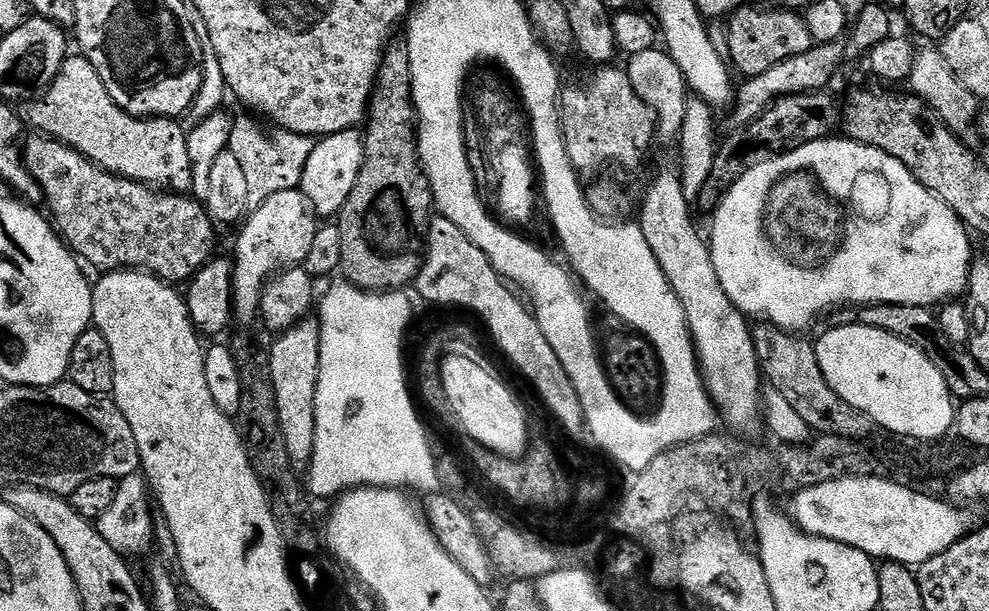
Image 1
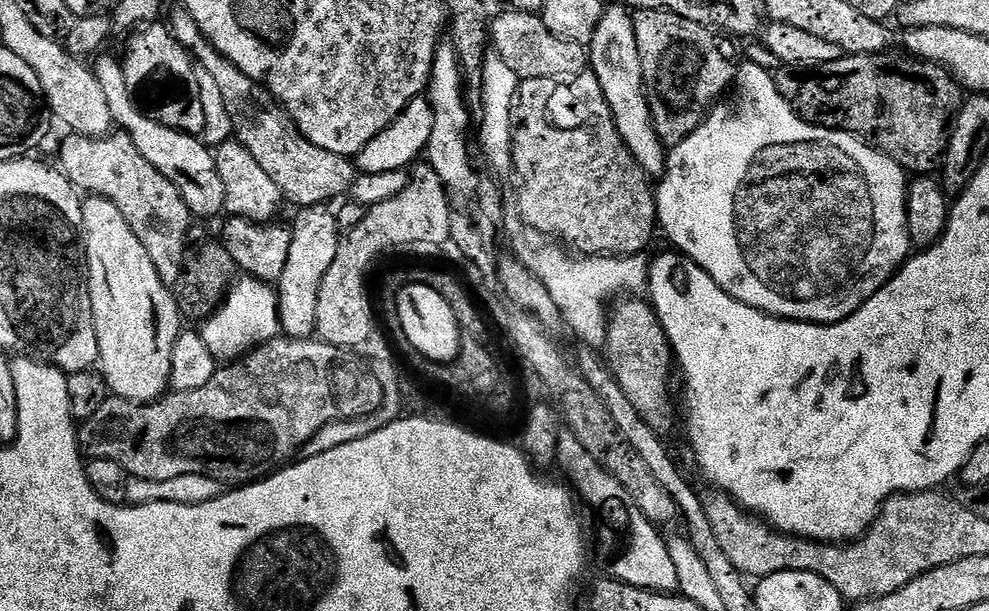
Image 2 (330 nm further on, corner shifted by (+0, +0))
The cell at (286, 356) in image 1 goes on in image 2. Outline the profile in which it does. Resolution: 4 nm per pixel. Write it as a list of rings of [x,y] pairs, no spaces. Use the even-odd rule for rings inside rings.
[[[325,204],[297,209],[294,222],[291,221],[292,230],[289,261],[282,272],[282,278],[277,281],[277,304],[279,306],[279,318],[281,331],[292,339],[309,339],[315,335],[318,312],[318,290],[321,289],[322,278],[330,265],[334,262],[334,255],[337,253],[337,246],[340,245],[342,232],[338,227],[335,211]]]

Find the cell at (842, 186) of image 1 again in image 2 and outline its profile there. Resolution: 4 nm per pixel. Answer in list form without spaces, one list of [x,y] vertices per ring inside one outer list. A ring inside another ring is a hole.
[[[760,64],[739,65],[731,96],[729,104],[717,104],[705,116],[698,130],[694,130],[694,134],[690,134],[668,152],[668,167],[655,189],[659,231],[668,235],[668,240],[672,243],[669,245],[673,249],[683,253],[695,267],[706,270],[706,274],[714,278],[714,282],[722,286],[722,290],[730,294],[732,300],[746,302],[748,308],[762,310],[766,316],[778,316],[784,322],[841,323],[847,316],[852,316],[859,308],[865,307],[869,300],[876,299],[876,295],[892,283],[893,276],[910,259],[914,245],[908,229],[909,177],[898,162],[891,160],[886,153],[878,151],[861,137],[853,136],[851,132],[837,132],[835,128],[822,128],[797,116],[795,107],[778,90],[773,73],[768,73]]]

